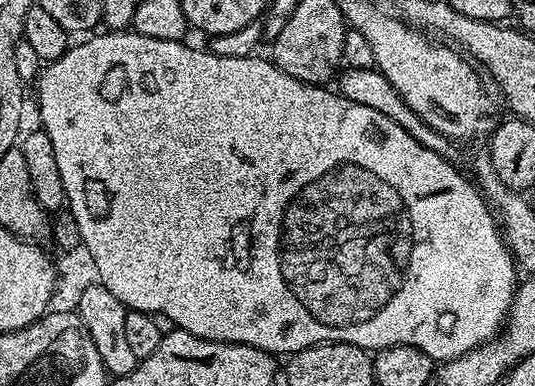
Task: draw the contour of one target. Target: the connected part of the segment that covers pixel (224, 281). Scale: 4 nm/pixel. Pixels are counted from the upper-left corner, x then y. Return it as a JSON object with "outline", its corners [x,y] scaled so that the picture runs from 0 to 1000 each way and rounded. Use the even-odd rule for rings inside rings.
{"outline":[[[189,80],[146,106],[151,106],[146,117],[144,109],[131,114],[129,130],[110,153],[90,161],[79,176],[65,212],[69,262],[77,269],[75,332],[103,378],[103,412],[110,420],[110,453],[118,461],[125,541],[127,549],[136,552],[142,575],[148,578],[148,596],[153,609],[151,632],[170,650],[172,668],[178,671],[187,736],[196,738],[200,754],[207,754],[207,764],[215,764],[215,775],[228,780],[236,803],[258,801],[269,811],[299,816],[310,834],[314,834],[312,829],[323,832],[316,837],[321,837],[329,850],[350,858],[366,873],[378,873],[383,883],[422,883],[424,889],[467,894],[512,920],[527,920],[525,915],[546,920],[561,904],[579,904],[585,894],[632,883],[684,909],[759,894],[791,909],[811,940],[830,940],[852,925],[864,925],[873,909],[921,881],[936,860],[944,824],[951,819],[959,751],[970,736],[970,707],[963,694],[959,658],[953,655],[938,596],[925,570],[923,544],[910,528],[899,490],[875,456],[869,461],[860,448],[864,440],[856,430],[845,427],[843,420],[824,409],[821,399],[802,391],[791,373],[778,368],[753,329],[733,316],[723,298],[710,295],[708,288],[693,285],[692,277],[682,277],[673,267],[660,267],[621,228],[570,218],[559,205],[533,192],[508,155],[497,153],[493,158],[492,150],[484,148],[486,142],[458,150],[417,150],[398,135],[385,132],[381,124],[378,130],[359,127],[353,111],[346,106],[282,101],[275,91],[260,91],[247,80]]]}

